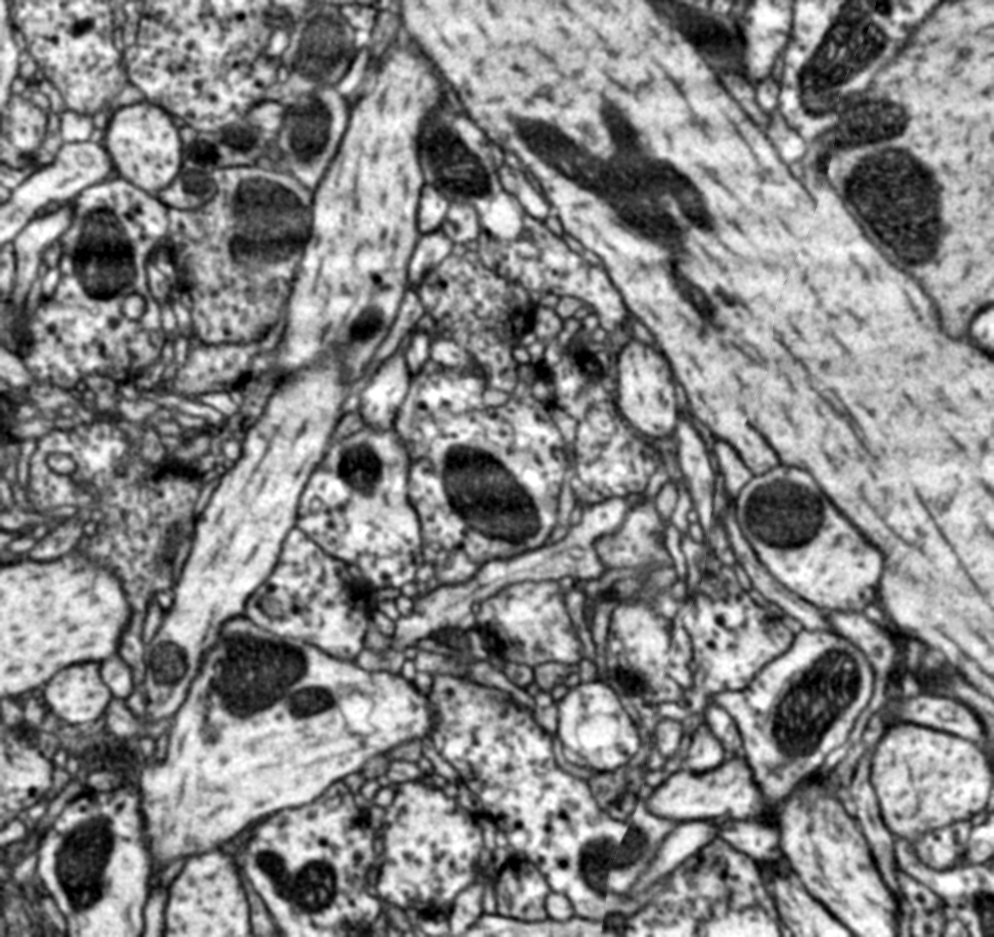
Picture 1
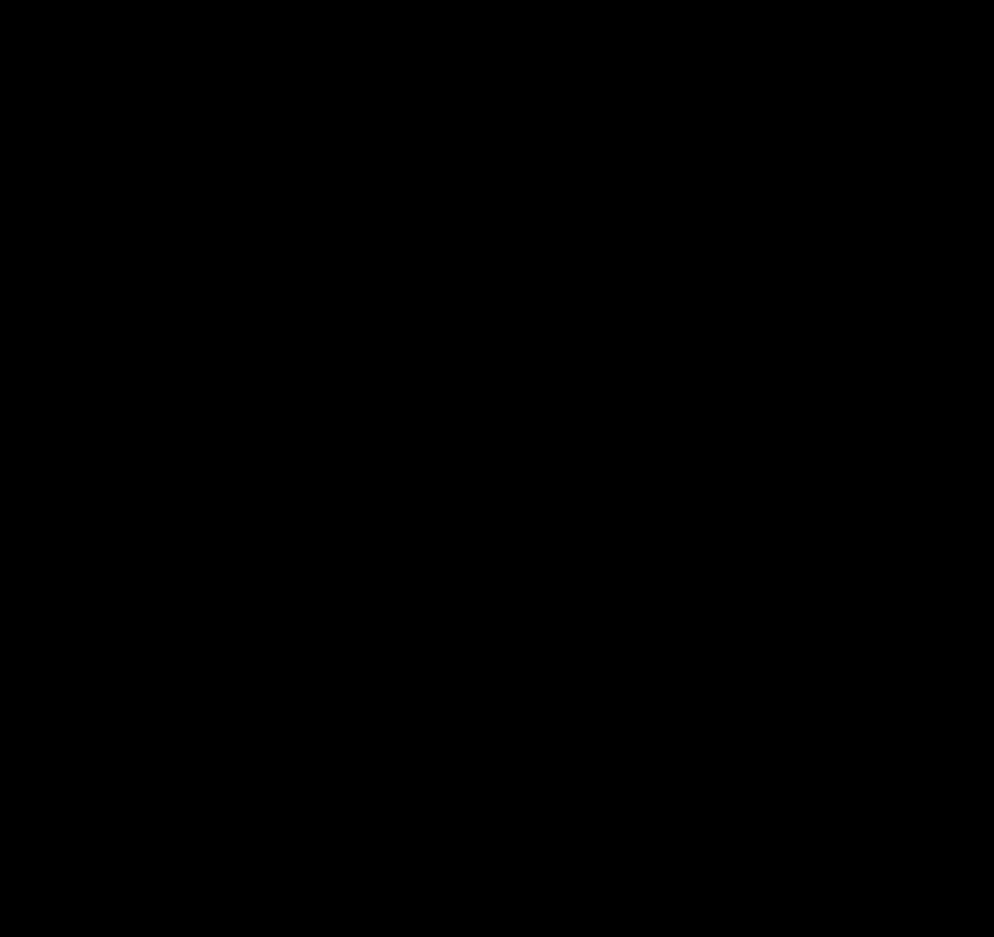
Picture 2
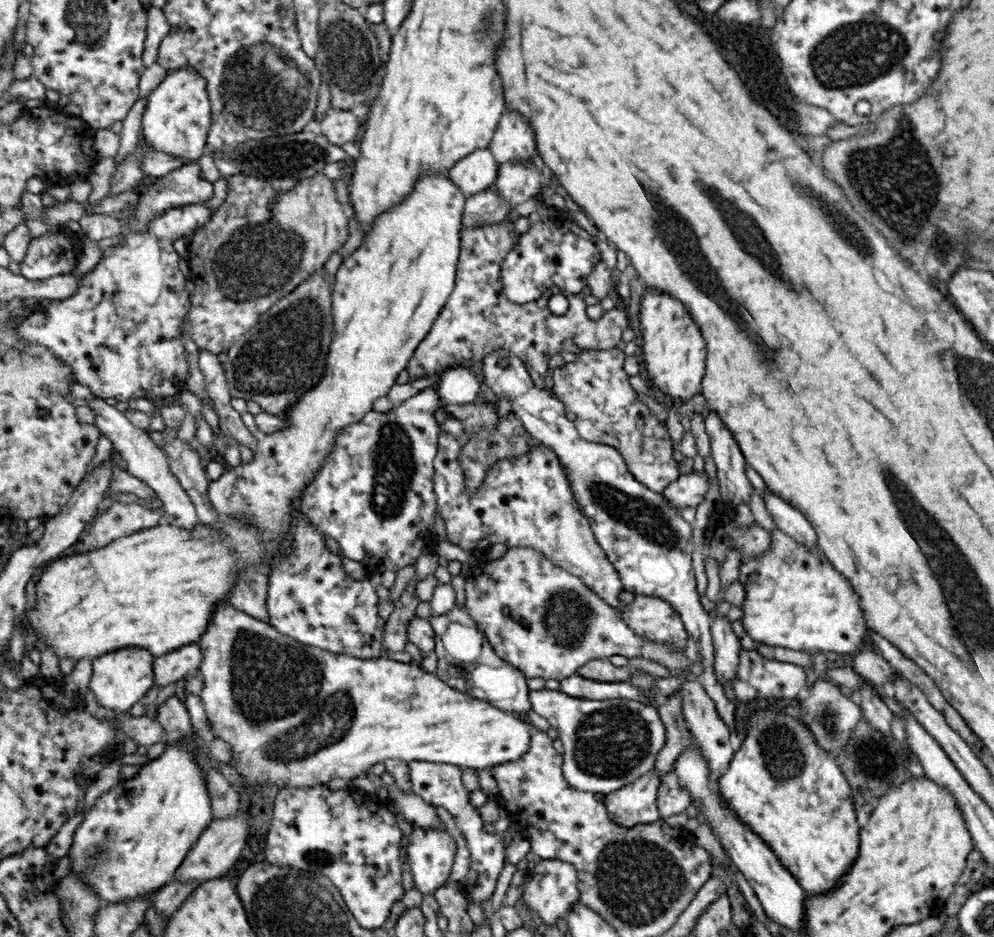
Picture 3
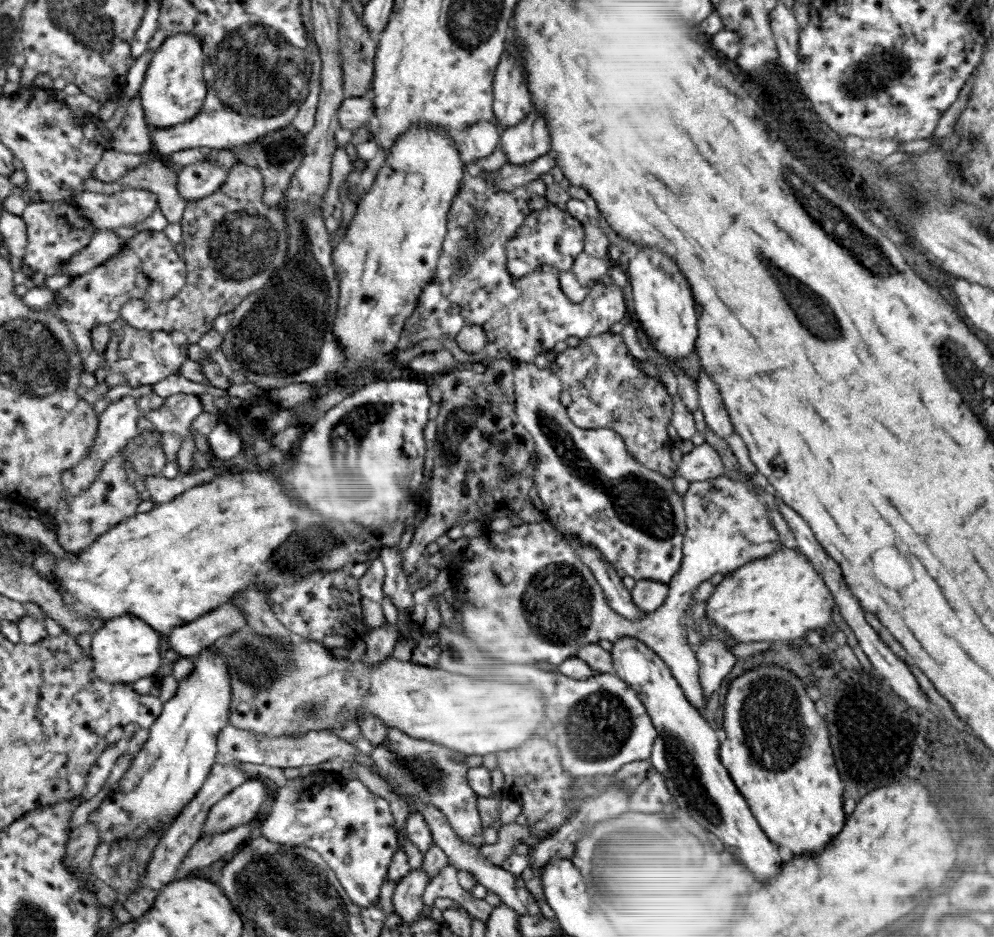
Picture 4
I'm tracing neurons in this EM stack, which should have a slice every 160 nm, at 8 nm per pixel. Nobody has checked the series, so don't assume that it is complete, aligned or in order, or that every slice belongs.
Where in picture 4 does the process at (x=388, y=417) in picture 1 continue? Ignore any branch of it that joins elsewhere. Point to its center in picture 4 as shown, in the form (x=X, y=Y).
(x=522, y=317)

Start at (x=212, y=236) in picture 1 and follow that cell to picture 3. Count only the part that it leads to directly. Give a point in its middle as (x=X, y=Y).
(x=259, y=248)

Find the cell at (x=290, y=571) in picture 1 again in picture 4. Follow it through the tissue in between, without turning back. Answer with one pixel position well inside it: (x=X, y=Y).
(x=325, y=607)

